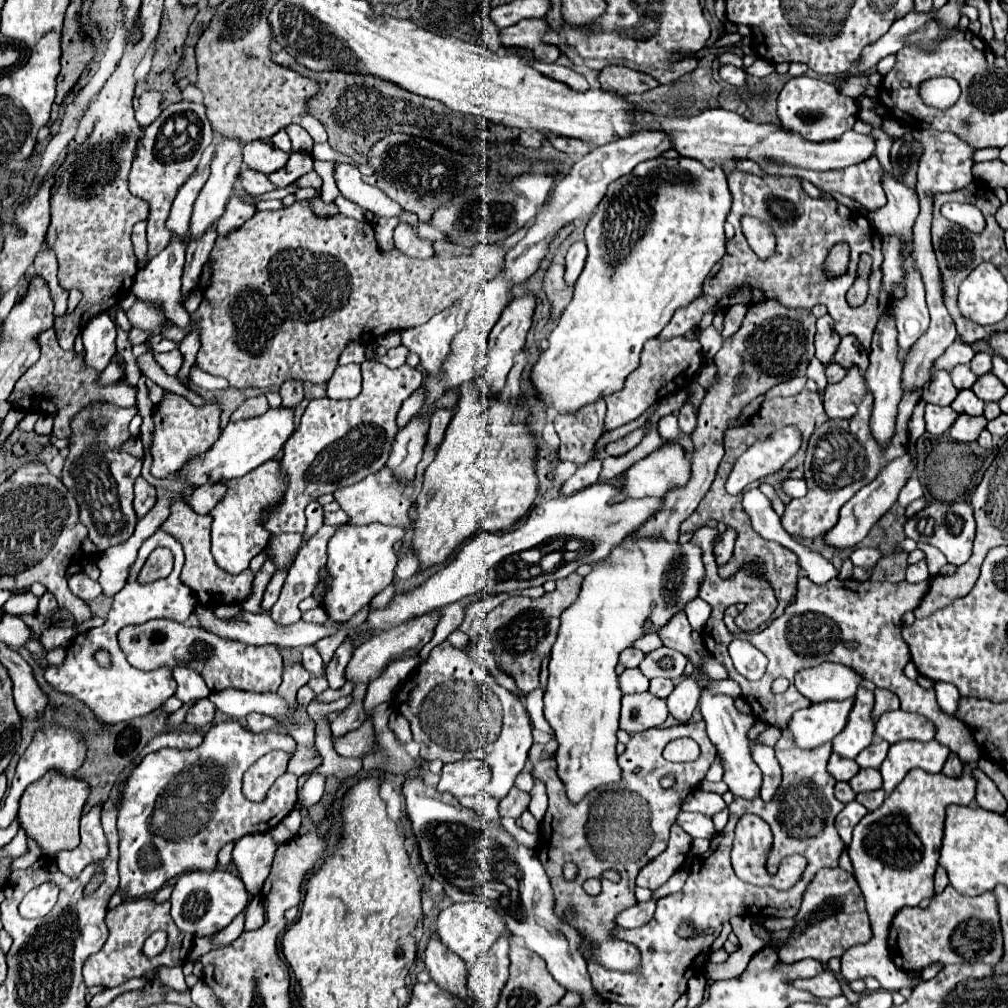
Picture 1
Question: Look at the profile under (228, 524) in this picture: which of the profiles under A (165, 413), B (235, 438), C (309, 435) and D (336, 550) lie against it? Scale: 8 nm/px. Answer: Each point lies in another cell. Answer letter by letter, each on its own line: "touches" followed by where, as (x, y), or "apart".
A: apart
B: touches (249, 471)
C: touches (285, 487)
D: apart

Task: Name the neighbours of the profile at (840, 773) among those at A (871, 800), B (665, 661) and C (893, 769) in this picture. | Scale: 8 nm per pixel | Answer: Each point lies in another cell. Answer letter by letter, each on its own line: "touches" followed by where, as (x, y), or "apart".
A: apart
B: apart
C: apart

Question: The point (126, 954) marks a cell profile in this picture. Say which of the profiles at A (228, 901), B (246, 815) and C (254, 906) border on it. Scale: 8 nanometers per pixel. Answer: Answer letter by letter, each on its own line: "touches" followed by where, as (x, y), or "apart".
A: touches (174, 921)
B: touches (137, 898)
C: apart

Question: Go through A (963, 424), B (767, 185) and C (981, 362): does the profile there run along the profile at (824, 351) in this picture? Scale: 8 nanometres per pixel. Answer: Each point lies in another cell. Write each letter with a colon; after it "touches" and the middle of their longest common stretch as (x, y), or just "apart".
A: apart
B: touches (833, 324)
C: apart

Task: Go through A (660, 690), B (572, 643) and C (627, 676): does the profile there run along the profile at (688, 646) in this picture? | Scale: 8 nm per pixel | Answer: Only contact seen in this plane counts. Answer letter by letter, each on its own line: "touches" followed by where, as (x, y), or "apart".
A: apart
B: touches (668, 619)
C: apart

